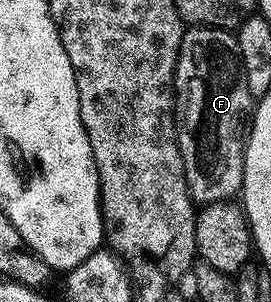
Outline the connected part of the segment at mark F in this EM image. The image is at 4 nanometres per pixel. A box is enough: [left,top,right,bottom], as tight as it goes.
[174,26,254,204]

